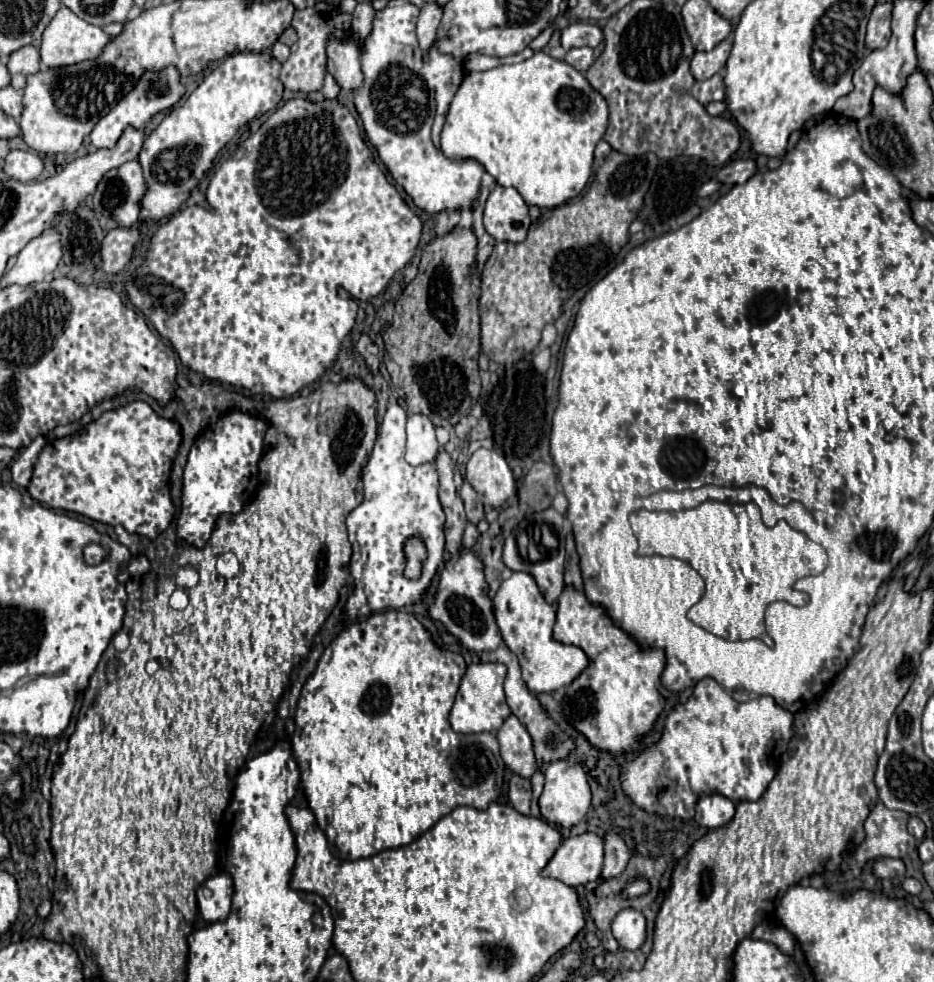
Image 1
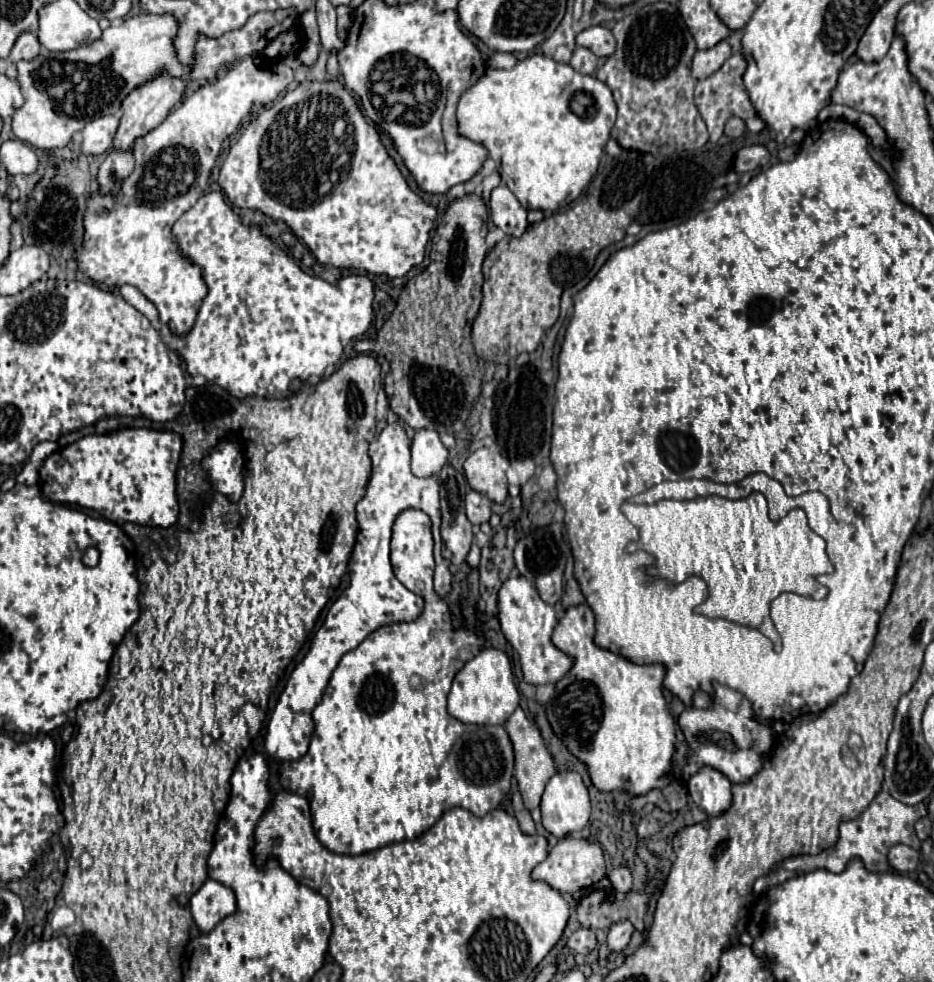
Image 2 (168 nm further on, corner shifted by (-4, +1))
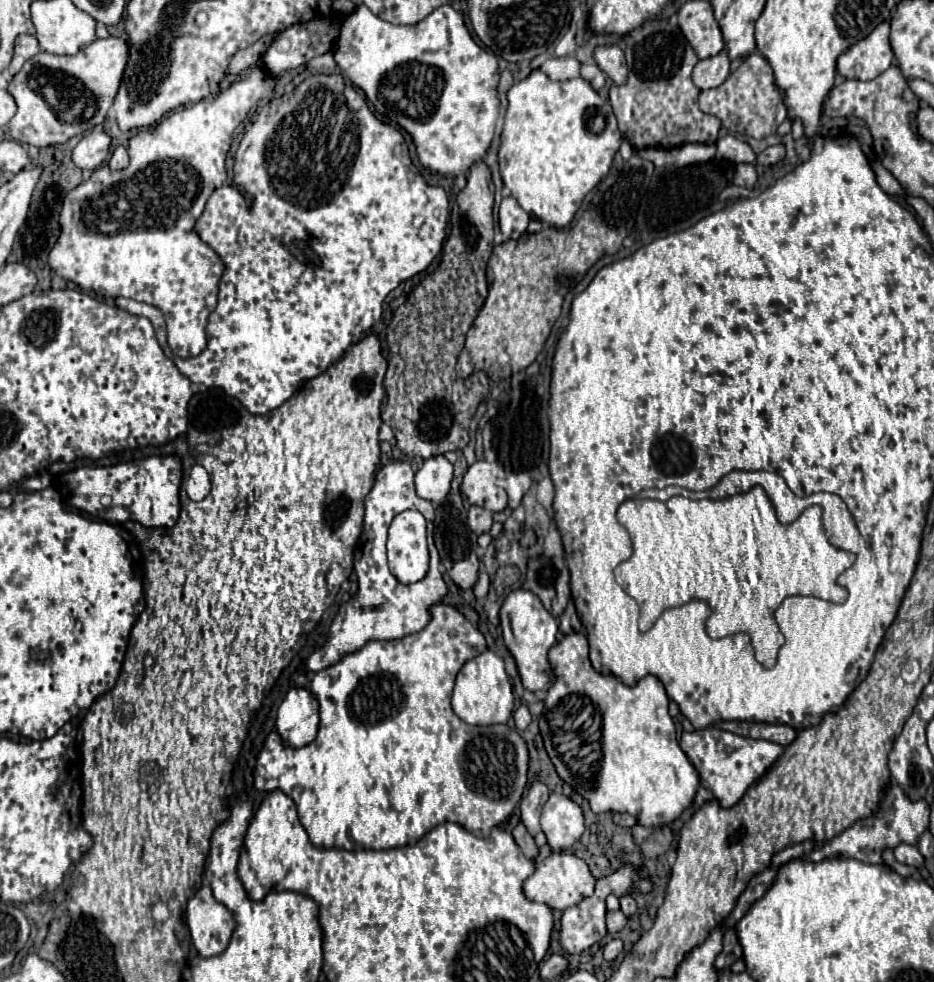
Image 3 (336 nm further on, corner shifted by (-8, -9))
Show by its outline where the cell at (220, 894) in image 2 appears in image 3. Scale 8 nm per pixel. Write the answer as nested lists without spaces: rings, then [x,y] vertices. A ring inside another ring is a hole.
[[[204,883],[192,899],[188,899],[184,923],[190,929],[196,951],[202,957],[220,955],[226,949],[226,943],[230,943],[230,935],[234,931],[230,911],[226,911],[222,903],[214,903],[208,883]]]

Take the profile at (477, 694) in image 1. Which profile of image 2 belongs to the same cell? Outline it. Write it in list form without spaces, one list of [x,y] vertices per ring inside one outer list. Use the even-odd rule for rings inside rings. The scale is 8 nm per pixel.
[[[484,649],[472,661],[468,661],[454,677],[448,695],[448,713],[460,723],[474,725],[504,725],[504,721],[514,713],[520,703],[518,689],[514,685],[514,675],[510,659],[498,649]]]

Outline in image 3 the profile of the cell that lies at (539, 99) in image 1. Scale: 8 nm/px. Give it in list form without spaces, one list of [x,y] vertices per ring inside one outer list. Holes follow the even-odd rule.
[[[540,69],[532,71],[524,81],[514,83],[508,91],[508,101],[510,107],[504,115],[504,129],[500,135],[500,175],[504,185],[528,215],[554,227],[566,227],[574,219],[584,197],[610,171],[612,159],[624,139],[612,107],[584,79],[550,81]]]

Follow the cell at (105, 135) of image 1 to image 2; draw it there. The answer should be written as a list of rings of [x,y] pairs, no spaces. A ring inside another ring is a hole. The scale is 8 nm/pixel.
[[[116,115],[100,117],[100,119],[86,123],[86,127],[82,129],[82,135],[84,135],[82,151],[86,155],[102,155],[102,153],[110,151],[118,125],[120,125],[120,119]]]

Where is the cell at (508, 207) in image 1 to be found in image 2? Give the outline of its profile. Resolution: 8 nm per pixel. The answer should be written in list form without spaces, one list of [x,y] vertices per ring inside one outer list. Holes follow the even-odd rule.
[[[498,185],[492,191],[490,217],[498,229],[512,237],[520,237],[528,227],[526,209],[520,205],[516,195],[506,185]]]

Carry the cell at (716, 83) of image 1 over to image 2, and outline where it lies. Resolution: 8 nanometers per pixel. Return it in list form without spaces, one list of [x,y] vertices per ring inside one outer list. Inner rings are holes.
[[[740,53],[732,55],[720,69],[718,73],[714,73],[712,77],[704,79],[704,81],[698,81],[696,83],[696,91],[694,91],[694,103],[698,105],[706,125],[708,125],[708,133],[710,133],[710,143],[718,143],[718,139],[722,137],[722,131],[724,131],[724,123],[730,119],[730,117],[740,117],[740,119],[748,119],[748,117],[754,117],[754,107],[750,105],[750,99],[748,99],[748,93],[742,85],[742,73],[746,69],[746,61]]]

